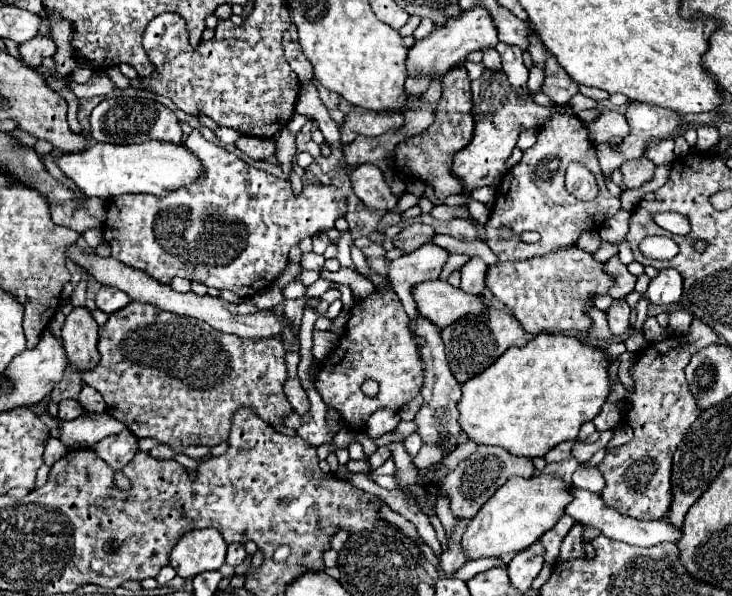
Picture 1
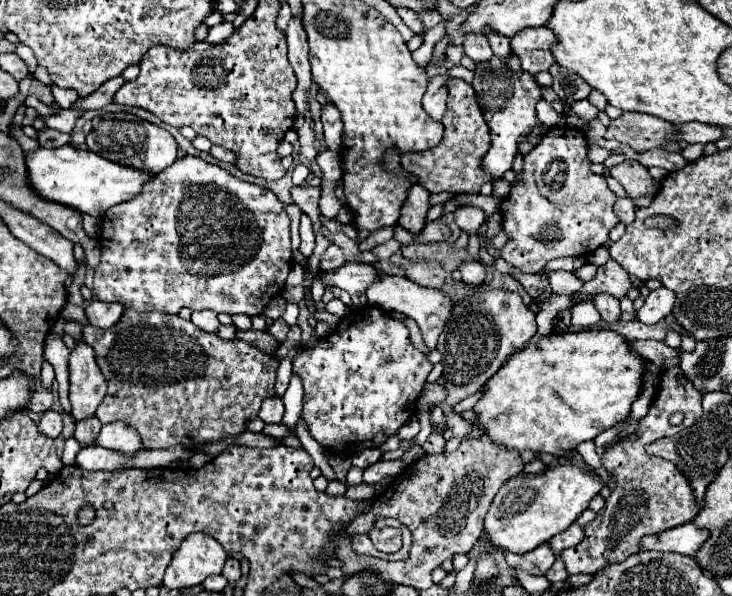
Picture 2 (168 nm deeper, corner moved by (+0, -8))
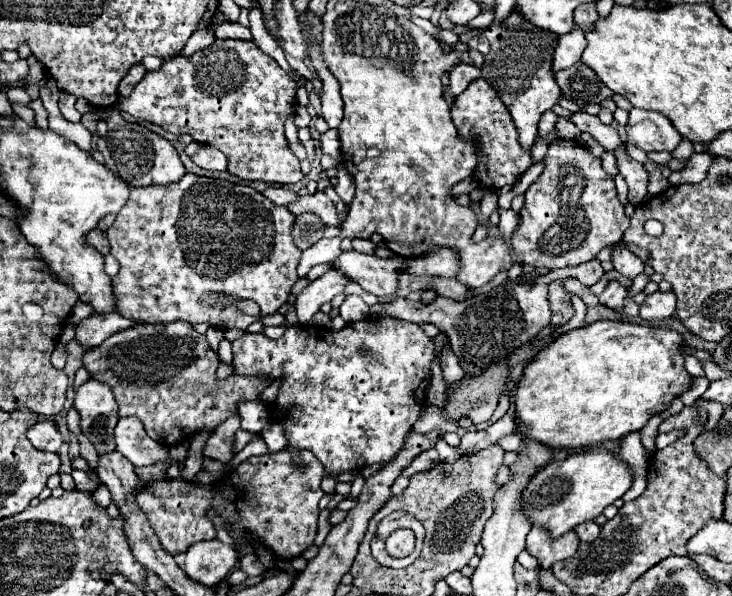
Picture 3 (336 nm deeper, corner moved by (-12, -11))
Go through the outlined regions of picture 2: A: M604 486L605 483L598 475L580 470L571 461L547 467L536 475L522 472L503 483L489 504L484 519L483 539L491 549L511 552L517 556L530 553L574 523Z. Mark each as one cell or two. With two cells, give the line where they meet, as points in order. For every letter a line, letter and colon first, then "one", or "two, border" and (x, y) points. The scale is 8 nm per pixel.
A: one

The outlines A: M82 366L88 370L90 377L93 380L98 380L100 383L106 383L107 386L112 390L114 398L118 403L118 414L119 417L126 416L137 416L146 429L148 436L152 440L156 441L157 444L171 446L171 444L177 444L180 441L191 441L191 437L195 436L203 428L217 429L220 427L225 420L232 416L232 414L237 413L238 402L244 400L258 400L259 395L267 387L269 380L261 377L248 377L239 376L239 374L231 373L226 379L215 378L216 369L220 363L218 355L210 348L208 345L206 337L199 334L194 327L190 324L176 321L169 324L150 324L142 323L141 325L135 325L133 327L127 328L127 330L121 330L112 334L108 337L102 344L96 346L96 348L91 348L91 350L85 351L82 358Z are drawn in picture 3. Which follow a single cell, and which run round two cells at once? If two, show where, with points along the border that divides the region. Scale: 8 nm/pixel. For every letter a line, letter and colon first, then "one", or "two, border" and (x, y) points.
A: one

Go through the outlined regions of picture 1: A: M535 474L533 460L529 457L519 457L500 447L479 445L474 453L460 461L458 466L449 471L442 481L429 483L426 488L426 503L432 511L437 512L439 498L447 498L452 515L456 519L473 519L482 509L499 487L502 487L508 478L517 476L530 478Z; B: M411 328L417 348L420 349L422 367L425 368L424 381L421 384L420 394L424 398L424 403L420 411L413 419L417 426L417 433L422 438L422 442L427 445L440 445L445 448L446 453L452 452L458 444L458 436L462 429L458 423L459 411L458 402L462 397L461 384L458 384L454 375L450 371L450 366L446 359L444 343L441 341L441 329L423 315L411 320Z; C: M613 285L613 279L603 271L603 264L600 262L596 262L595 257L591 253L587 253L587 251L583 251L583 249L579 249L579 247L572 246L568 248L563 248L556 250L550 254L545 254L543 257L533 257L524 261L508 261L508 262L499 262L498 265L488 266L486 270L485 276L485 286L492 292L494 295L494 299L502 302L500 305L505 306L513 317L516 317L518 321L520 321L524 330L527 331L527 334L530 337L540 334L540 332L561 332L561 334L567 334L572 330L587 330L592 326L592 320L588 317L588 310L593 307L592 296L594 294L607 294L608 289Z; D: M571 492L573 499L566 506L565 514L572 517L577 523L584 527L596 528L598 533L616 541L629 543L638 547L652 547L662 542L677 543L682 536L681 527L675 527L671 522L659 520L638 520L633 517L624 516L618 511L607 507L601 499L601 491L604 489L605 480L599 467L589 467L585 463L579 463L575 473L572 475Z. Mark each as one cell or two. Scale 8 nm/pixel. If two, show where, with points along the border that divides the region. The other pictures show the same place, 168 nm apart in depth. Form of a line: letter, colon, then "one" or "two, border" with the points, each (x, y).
A: one
B: one
C: one
D: two, border (572, 487), (581, 487), (600, 494)

